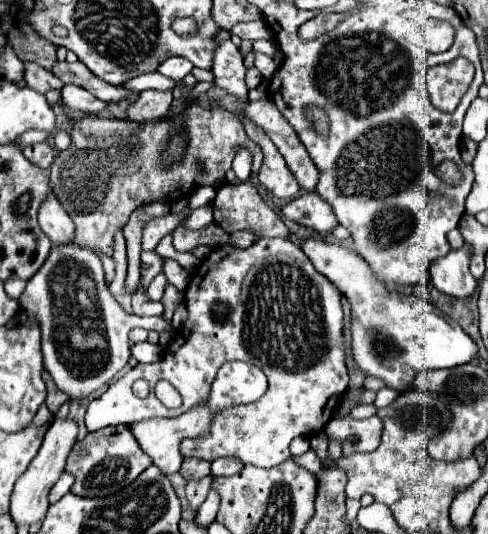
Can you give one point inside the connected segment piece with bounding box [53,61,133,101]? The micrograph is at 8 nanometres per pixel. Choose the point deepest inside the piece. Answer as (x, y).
(77, 73)

